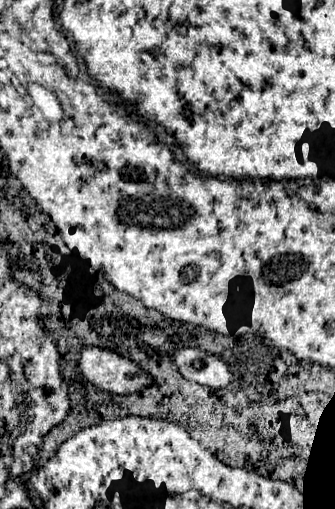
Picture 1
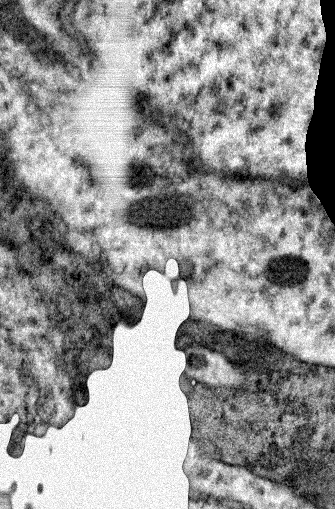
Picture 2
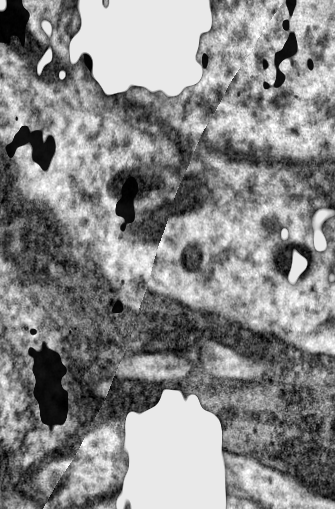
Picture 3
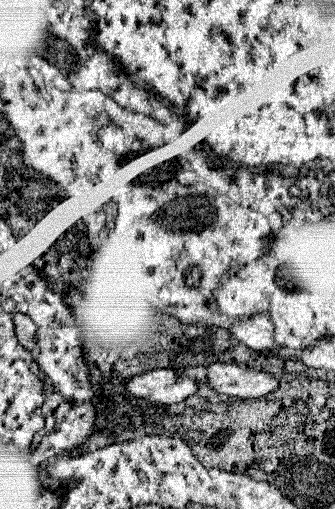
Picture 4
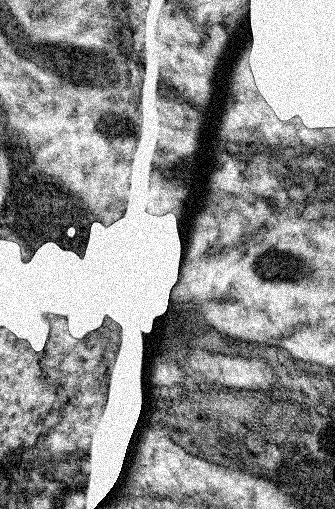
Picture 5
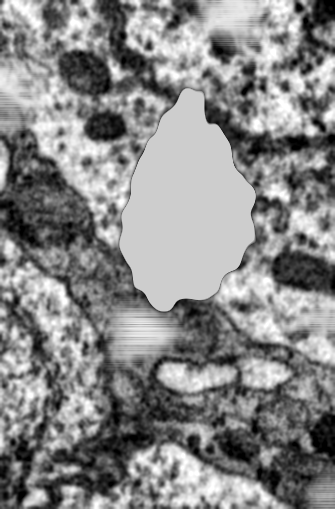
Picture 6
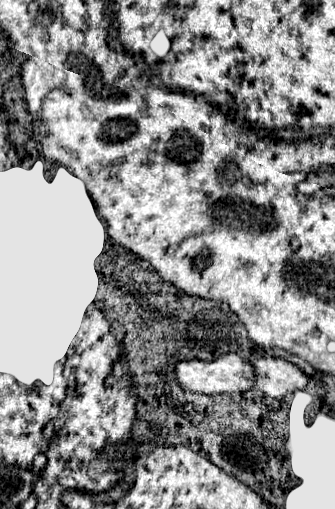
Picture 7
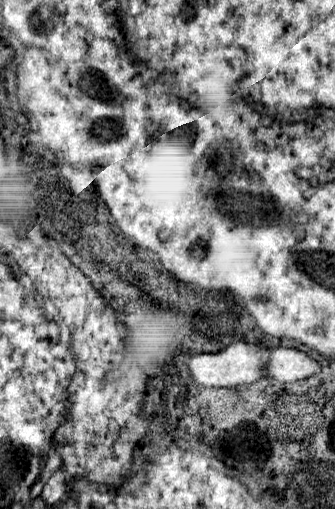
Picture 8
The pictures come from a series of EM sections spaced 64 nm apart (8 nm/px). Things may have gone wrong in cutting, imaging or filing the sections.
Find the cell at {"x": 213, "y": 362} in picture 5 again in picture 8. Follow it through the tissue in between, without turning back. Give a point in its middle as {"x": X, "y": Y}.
{"x": 287, "y": 365}

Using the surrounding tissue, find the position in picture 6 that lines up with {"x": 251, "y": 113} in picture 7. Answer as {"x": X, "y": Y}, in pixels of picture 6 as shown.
{"x": 261, "y": 116}

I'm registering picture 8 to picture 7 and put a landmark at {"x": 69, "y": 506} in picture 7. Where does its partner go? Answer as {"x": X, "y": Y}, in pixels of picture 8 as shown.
{"x": 74, "y": 491}

